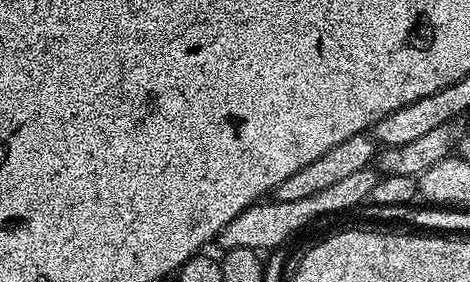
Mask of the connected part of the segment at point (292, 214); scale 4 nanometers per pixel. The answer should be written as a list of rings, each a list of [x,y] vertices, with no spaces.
[[[369,167],[362,171],[354,171],[354,175],[346,175],[334,187],[326,187],[314,195],[306,195],[306,199],[294,199],[293,201],[278,201],[275,199],[264,199],[259,203],[246,207],[226,227],[222,227],[218,238],[221,250],[230,249],[254,249],[257,251],[276,251],[279,245],[284,245],[299,229],[307,227],[311,221],[319,217],[328,217],[331,213],[344,213],[355,205],[367,202],[371,198],[374,183],[380,181],[382,174],[379,169]]]

